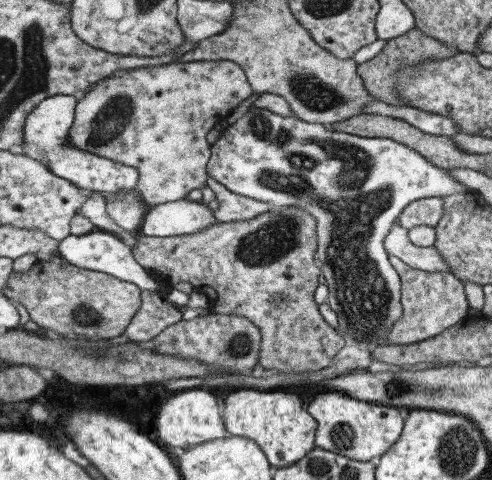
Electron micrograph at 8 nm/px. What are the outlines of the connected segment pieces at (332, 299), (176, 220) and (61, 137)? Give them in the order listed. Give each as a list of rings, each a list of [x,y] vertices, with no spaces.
[[[257,107],[249,108],[243,117],[240,117],[231,125],[227,125],[220,134],[220,137],[210,145],[210,157],[206,162],[206,174],[213,178],[213,180],[219,182],[219,184],[222,184],[224,188],[230,192],[246,198],[253,198],[253,200],[256,201],[265,202],[269,204],[271,208],[297,207],[309,213],[312,219],[316,220],[314,228],[316,230],[314,258],[317,258],[319,262],[325,264],[319,266],[318,270],[325,279],[325,285],[328,288],[326,303],[330,306],[330,309],[335,312],[337,328],[340,330],[340,334],[347,339],[348,342],[377,338],[378,345],[383,344],[381,338],[386,336],[386,332],[393,326],[393,323],[399,320],[400,316],[402,318],[400,278],[388,261],[388,254],[385,252],[383,246],[383,239],[389,232],[393,221],[396,220],[398,214],[404,209],[404,206],[407,206],[411,201],[416,201],[421,198],[447,197],[457,192],[473,192],[473,190],[468,190],[463,184],[457,182],[452,176],[449,176],[446,169],[435,166],[432,162],[423,158],[417,151],[405,146],[403,143],[395,142],[390,138],[365,138],[362,135],[347,134],[341,131],[331,130],[317,122],[305,122],[296,116],[281,116],[275,114],[273,111]]]
[[[185,197],[150,207],[138,234],[157,237],[193,234],[215,222],[205,204]]]
[[[58,94],[48,96],[36,104],[24,120],[21,154],[45,164],[55,176],[74,184],[84,192],[104,192],[113,195],[134,189],[138,181],[136,168],[77,150],[68,144],[68,128],[74,119],[76,101],[73,95]]]

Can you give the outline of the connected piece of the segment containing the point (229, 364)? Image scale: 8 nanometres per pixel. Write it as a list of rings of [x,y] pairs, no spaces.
[[[207,312],[206,315],[197,315],[191,320],[181,319],[166,326],[151,339],[151,344],[156,353],[173,355],[180,359],[195,359],[233,374],[248,373],[258,363],[260,340],[260,330],[245,317]]]

